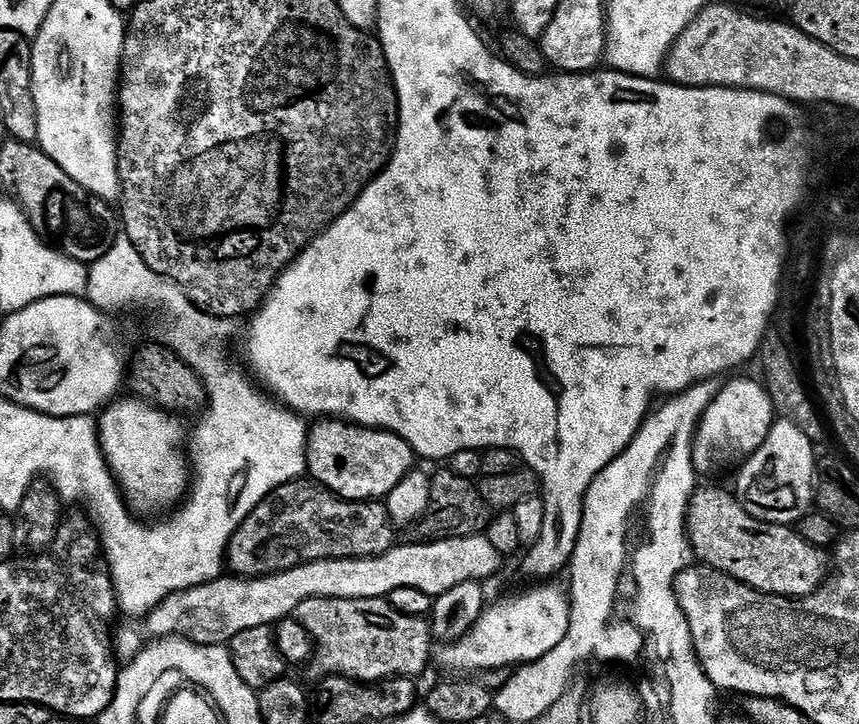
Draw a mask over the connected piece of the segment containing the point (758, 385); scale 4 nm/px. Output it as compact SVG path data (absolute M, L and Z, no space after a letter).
M759 379L725 383L696 427L696 436L692 440L693 469L697 473L716 472L731 464L743 465L766 442L777 416L768 389Z

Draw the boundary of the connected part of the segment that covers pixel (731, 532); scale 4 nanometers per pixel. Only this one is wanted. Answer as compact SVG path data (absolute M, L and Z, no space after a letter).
M700 488L688 501L686 531L692 555L703 567L713 568L765 596L803 598L820 591L829 579L830 552L815 548L787 524L766 524L743 508L731 491Z

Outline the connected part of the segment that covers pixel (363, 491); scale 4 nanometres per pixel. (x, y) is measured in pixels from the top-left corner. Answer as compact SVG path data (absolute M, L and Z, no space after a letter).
M324 418L313 423L307 433L307 471L312 472L311 479L319 487L327 488L344 500L383 501L394 490L394 486L402 482L404 475L413 471L412 460L414 453L410 445L400 436L386 432L383 428L362 428L339 418Z

